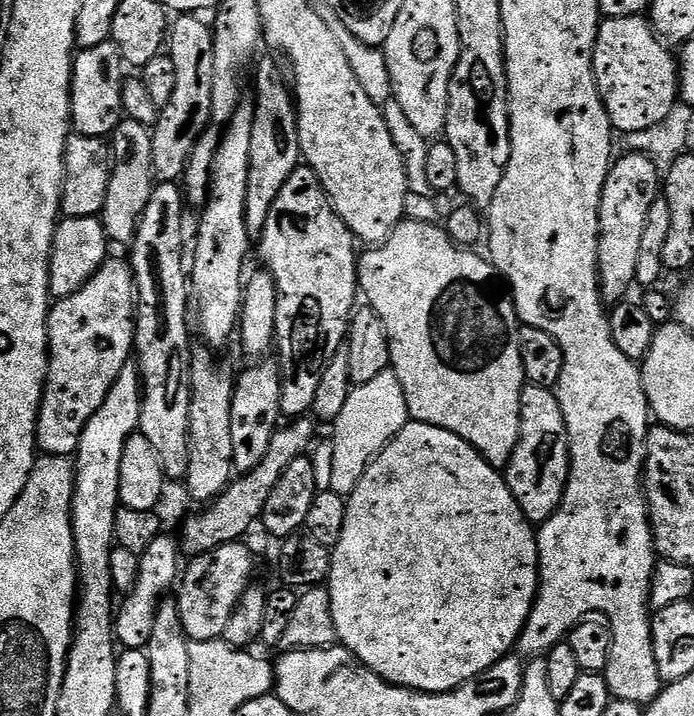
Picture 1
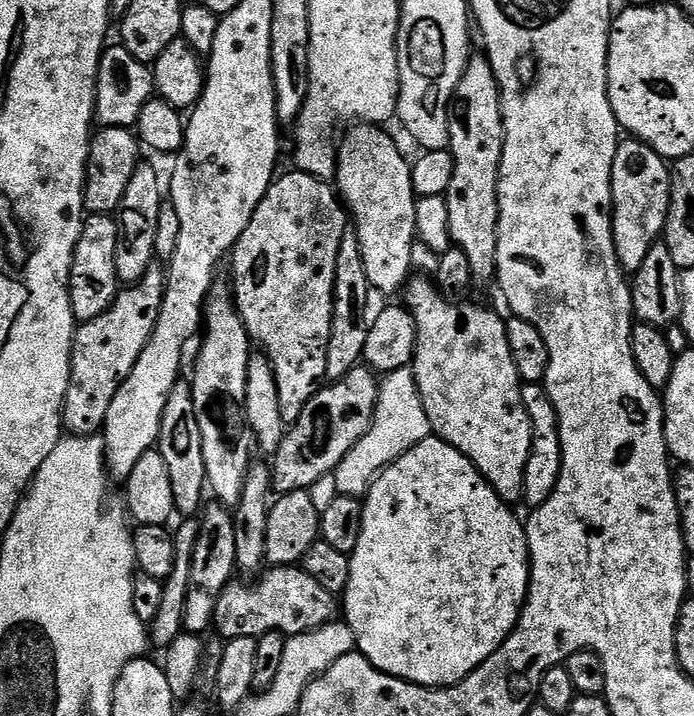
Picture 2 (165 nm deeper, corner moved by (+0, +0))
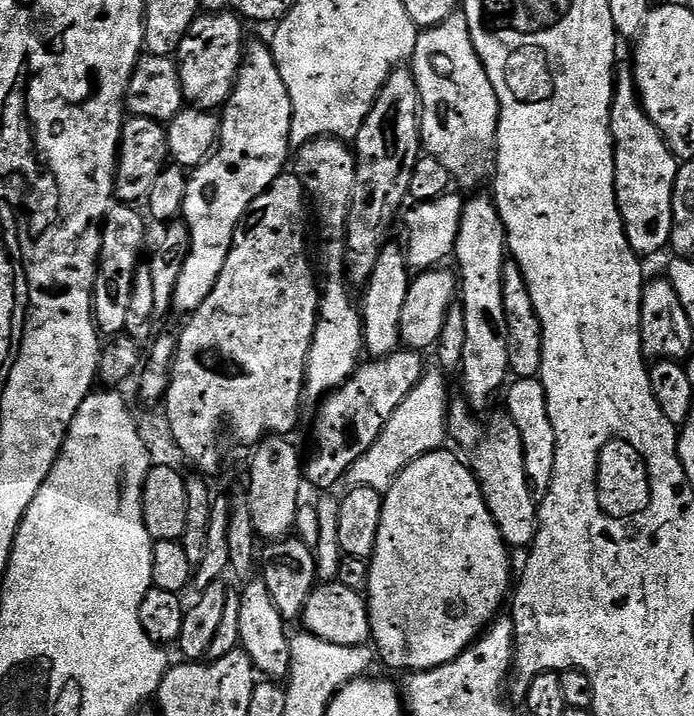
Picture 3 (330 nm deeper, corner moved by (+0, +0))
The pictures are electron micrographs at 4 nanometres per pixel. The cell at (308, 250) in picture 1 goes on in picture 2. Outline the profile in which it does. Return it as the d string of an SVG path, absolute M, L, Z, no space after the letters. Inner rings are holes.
M295 170L282 176L273 179L242 238L238 238L230 253L233 280L230 287L249 337L265 348L261 349L271 362L278 382L282 418L285 425L291 426L326 377L326 346L330 342L334 302L334 266L338 263L338 246L342 246L346 231L346 212L331 183Z

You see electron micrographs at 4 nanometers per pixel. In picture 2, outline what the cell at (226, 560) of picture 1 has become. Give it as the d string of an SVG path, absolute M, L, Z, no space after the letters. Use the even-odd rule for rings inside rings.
M272 566L267 569L259 578L253 579L251 583L233 582L222 590L218 598L218 604L214 606L212 623L214 632L224 636L225 641L234 638L246 638L247 636L261 637L268 632L280 632L285 638L309 632L315 628L321 628L333 623L338 616L338 600L330 590L322 586L317 578L311 577L304 572L300 566Z

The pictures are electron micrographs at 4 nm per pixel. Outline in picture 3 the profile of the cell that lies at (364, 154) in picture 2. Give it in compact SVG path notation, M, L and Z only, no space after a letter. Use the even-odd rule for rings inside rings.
M389 242L378 257L378 266L369 278L362 300L362 319L364 321L364 352L369 357L379 358L397 351L401 347L400 323L402 306L406 306L406 294L410 283L410 269L405 249ZM409 275L409 276L408 276ZM370 354L370 355L369 355Z

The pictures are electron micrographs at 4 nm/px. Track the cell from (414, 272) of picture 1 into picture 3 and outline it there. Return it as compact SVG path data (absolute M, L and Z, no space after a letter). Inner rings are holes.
M453 399L448 410L448 436L456 439L457 449L465 448L468 451L467 459L470 461L472 473L484 491L484 501L502 534L504 543L512 550L516 548L527 550L532 547L536 537L538 501L532 497L530 482L526 478L526 454L522 444L522 434L518 434L518 426L514 426L514 422L506 414L500 414L494 417L490 424L484 425L476 417L479 415L474 414L473 409L468 407L467 399L459 399Z

